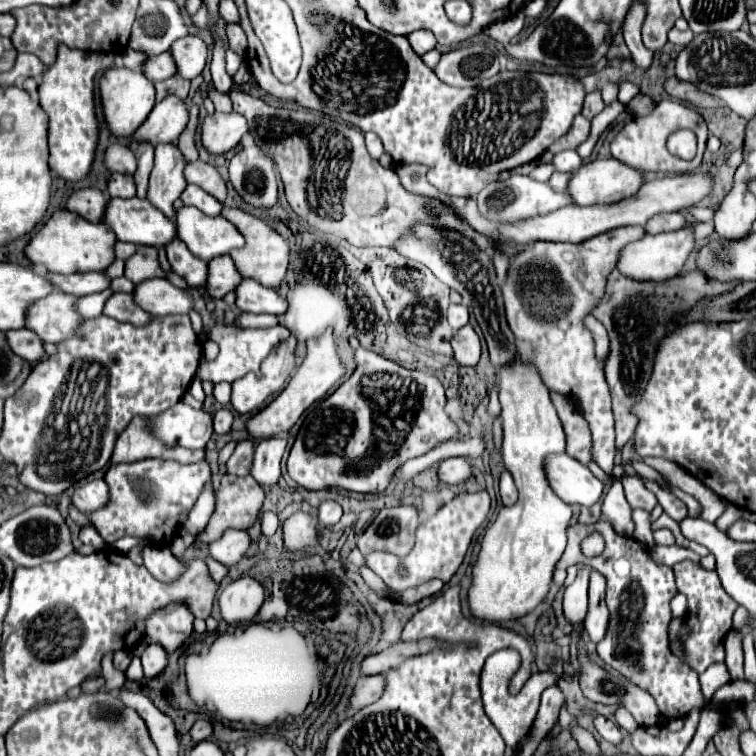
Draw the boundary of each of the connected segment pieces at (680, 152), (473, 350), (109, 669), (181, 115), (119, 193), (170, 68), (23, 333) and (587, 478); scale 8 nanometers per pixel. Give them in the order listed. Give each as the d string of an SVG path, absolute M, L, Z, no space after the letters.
M688 129L672 133L668 139L668 151L680 159L692 159L696 155L696 135Z
M466 325L452 337L452 349L454 349L454 359L464 365L472 367L480 359L480 339L474 333L472 325Z
M107 653L101 662L102 677L105 679L104 689L106 692L119 689L125 682L124 673L117 670L113 665L113 654Z
M168 95L164 101L156 103L148 119L132 135L134 141L176 141L188 125L188 105L176 95Z
M112 173L108 181L108 195L110 197L122 197L130 199L136 195L136 183L132 175L122 175L122 173Z
M160 53L154 57L148 57L144 75L150 77L150 81L164 81L176 75L176 63L172 61L172 53Z
M30 329L10 331L6 333L6 337L8 337L8 343L12 345L12 351L22 359L30 363L38 363L42 357L46 357L44 341L40 341L40 337L36 337L36 333L32 333Z
M550 455L546 459L548 481L556 495L568 505L592 507L602 497L604 485L590 473L586 465L580 461L562 455Z

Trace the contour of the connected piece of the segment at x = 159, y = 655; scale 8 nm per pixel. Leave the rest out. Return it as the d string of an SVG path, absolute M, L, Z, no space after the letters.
M148 643L144 653L142 653L142 667L144 667L144 677L156 677L158 673L162 673L162 669L166 667L166 651L162 645L156 643Z

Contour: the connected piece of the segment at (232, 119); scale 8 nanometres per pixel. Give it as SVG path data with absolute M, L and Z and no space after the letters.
M236 111L212 113L202 123L202 143L210 153L226 153L234 149L248 131L246 117Z

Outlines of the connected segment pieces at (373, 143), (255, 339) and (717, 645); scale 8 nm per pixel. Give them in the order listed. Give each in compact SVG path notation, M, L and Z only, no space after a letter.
M366 133L366 147L368 147L368 151L370 151L370 155L374 159L378 159L382 155L382 151L384 151L382 141L380 141L380 137L376 133Z
M214 323L208 329L208 339L214 341L220 347L220 353L214 361L208 361L198 369L198 377L202 381L210 381L210 383L216 385L216 383L222 383L222 381L234 383L236 379L244 377L250 371L260 373L260 365L262 365L264 357L268 357L268 353L274 349L274 345L278 345L280 341L284 341L288 337L290 337L290 333L282 325L268 327L268 329L252 329L252 327L238 327L234 323L230 323L230 325Z
M690 561L678 563L672 567L676 575L676 587L682 595L688 599L688 609L686 609L686 625L690 629L688 637L682 641L684 655L680 657L688 667L692 667L696 673L704 673L712 663L724 661L724 635L732 627L732 615L738 607L738 603L722 589L720 579L716 571L706 571L702 567L692 565Z

